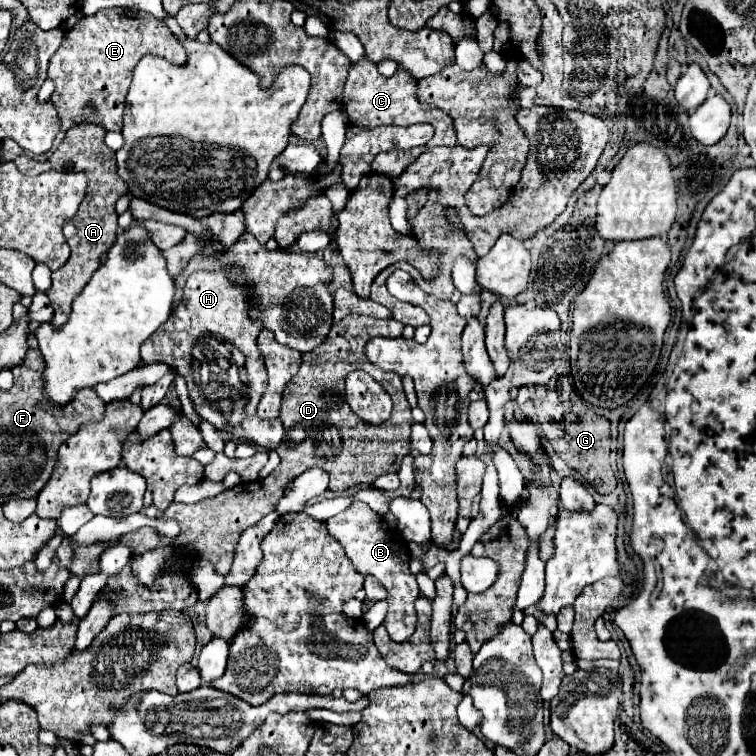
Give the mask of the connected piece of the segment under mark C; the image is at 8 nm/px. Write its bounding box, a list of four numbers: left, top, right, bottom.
[342,56,456,148]

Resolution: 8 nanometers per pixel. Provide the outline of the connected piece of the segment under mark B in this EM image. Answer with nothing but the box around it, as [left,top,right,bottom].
[326,502,420,642]

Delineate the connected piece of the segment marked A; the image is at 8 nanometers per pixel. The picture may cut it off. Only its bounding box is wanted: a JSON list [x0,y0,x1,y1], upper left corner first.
[20,124,128,328]

